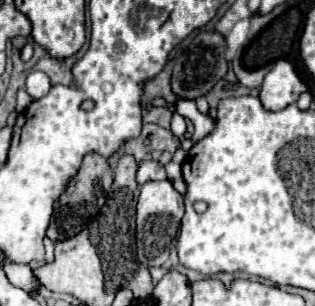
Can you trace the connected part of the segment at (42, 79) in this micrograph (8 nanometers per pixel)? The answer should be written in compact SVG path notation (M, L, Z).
M30 72L26 76L26 92L36 100L36 98L42 98L48 94L48 88L50 88L50 78L44 74L44 72Z

